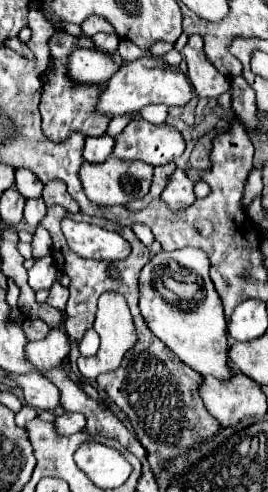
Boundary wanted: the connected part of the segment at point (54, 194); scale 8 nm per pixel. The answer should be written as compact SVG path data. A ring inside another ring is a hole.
M51 180L51 182L45 184L45 188L43 188L43 200L45 200L47 206L61 204L69 212L79 212L77 202L67 194L67 186L63 186L63 182L59 182L59 180Z

